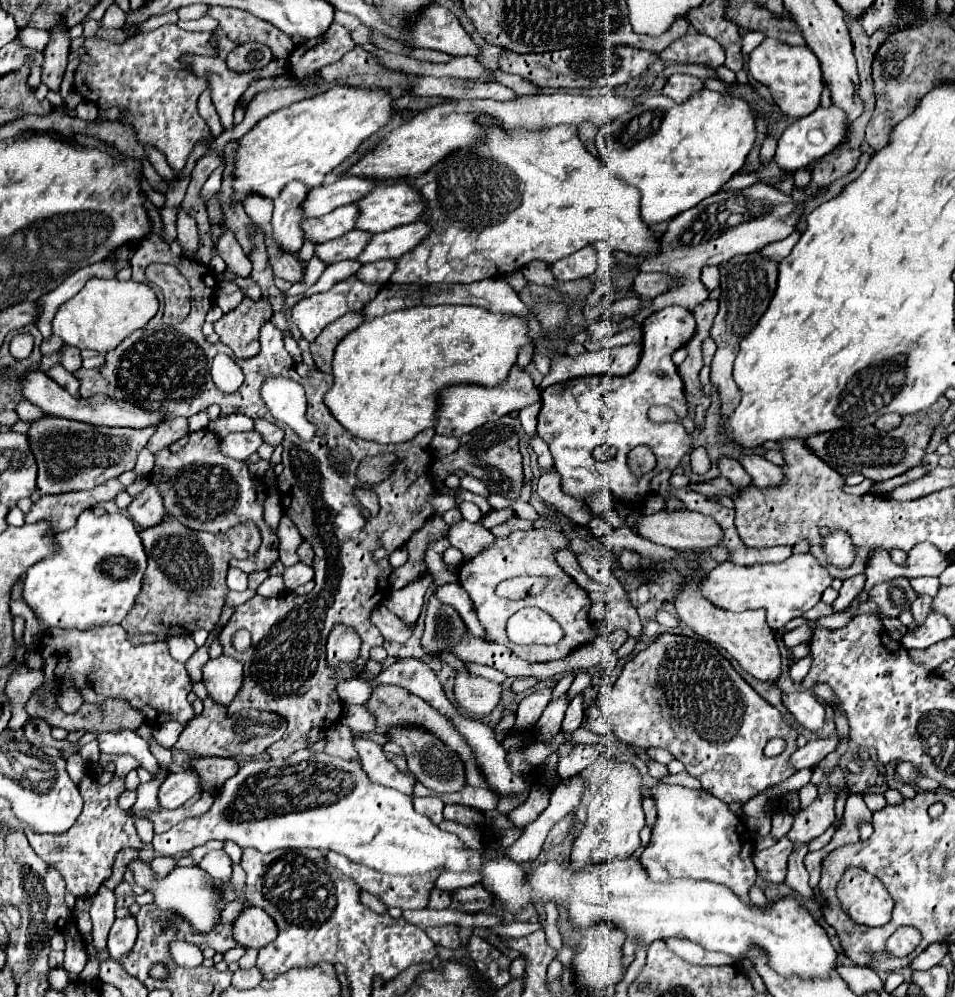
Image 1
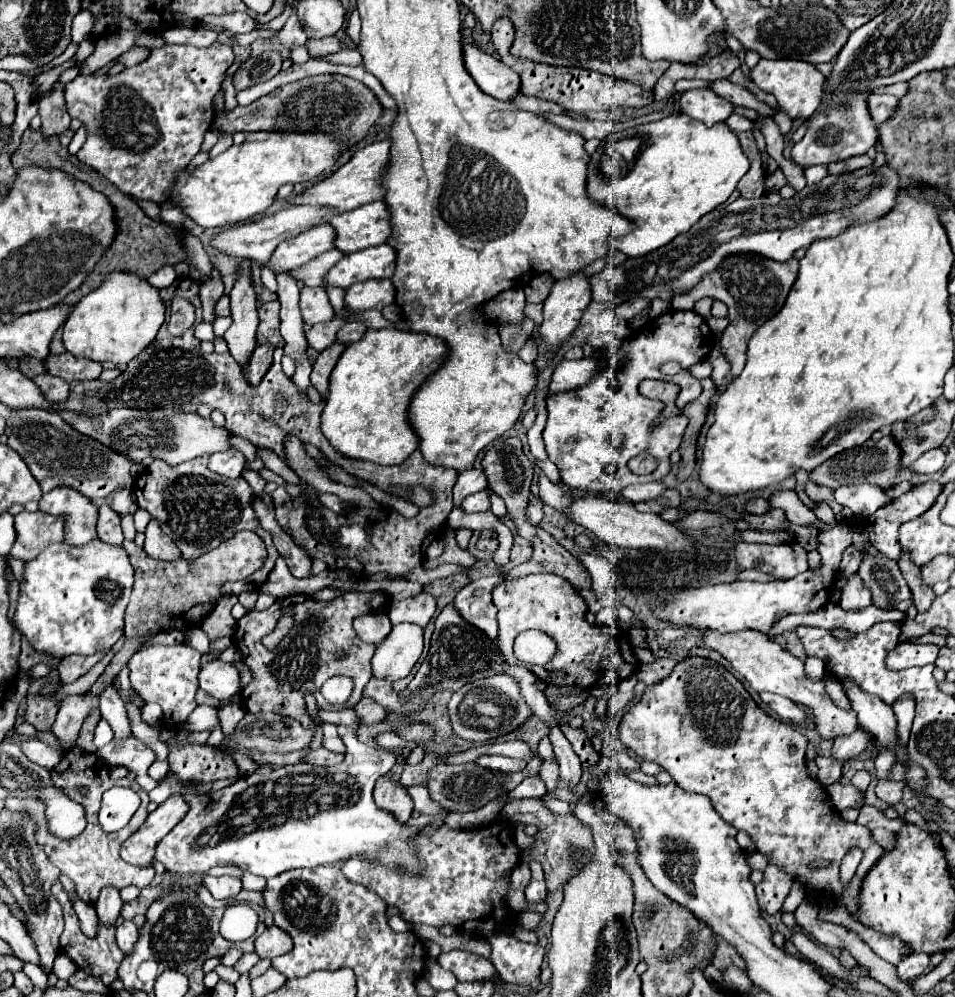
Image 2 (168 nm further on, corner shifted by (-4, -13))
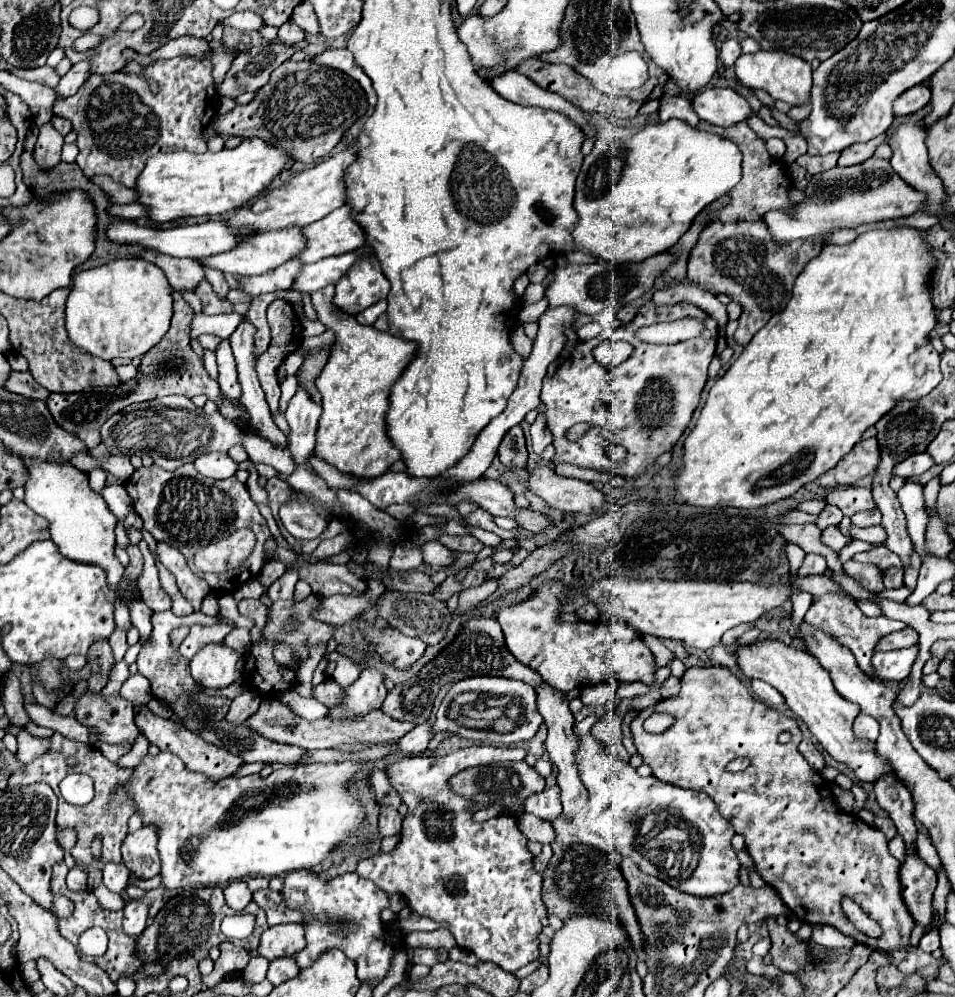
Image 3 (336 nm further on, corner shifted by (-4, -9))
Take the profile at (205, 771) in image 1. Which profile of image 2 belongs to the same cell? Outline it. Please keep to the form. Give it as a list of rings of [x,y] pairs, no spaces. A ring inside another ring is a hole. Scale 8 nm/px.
[[[172,742],[168,764],[170,764],[170,770],[182,780],[216,782],[216,780],[240,776],[236,762],[208,744]]]

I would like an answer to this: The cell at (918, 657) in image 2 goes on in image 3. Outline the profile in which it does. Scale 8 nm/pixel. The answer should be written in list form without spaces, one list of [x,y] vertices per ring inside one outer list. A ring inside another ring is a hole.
[[[918,646],[894,650],[894,652],[874,652],[872,656],[874,676],[882,678],[882,682],[900,682],[910,674],[916,656],[918,656]]]

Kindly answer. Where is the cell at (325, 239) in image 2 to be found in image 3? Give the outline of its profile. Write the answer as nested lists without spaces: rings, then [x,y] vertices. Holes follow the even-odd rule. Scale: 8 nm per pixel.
[[[290,228],[290,230],[276,230],[276,232],[258,232],[250,238],[244,238],[238,242],[232,250],[220,252],[208,258],[198,258],[196,262],[202,266],[208,266],[212,270],[228,272],[228,274],[240,274],[240,276],[252,276],[252,274],[264,274],[266,270],[272,270],[274,266],[280,266],[282,262],[288,262],[302,250],[302,228]]]

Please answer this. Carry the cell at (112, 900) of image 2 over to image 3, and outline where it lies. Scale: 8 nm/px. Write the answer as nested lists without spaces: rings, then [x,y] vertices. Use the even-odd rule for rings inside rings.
[[[106,862],[104,868],[104,884],[108,886],[108,890],[112,892],[122,892],[128,884],[128,878],[130,878],[130,872],[126,870],[124,864],[114,864],[114,862]]]

